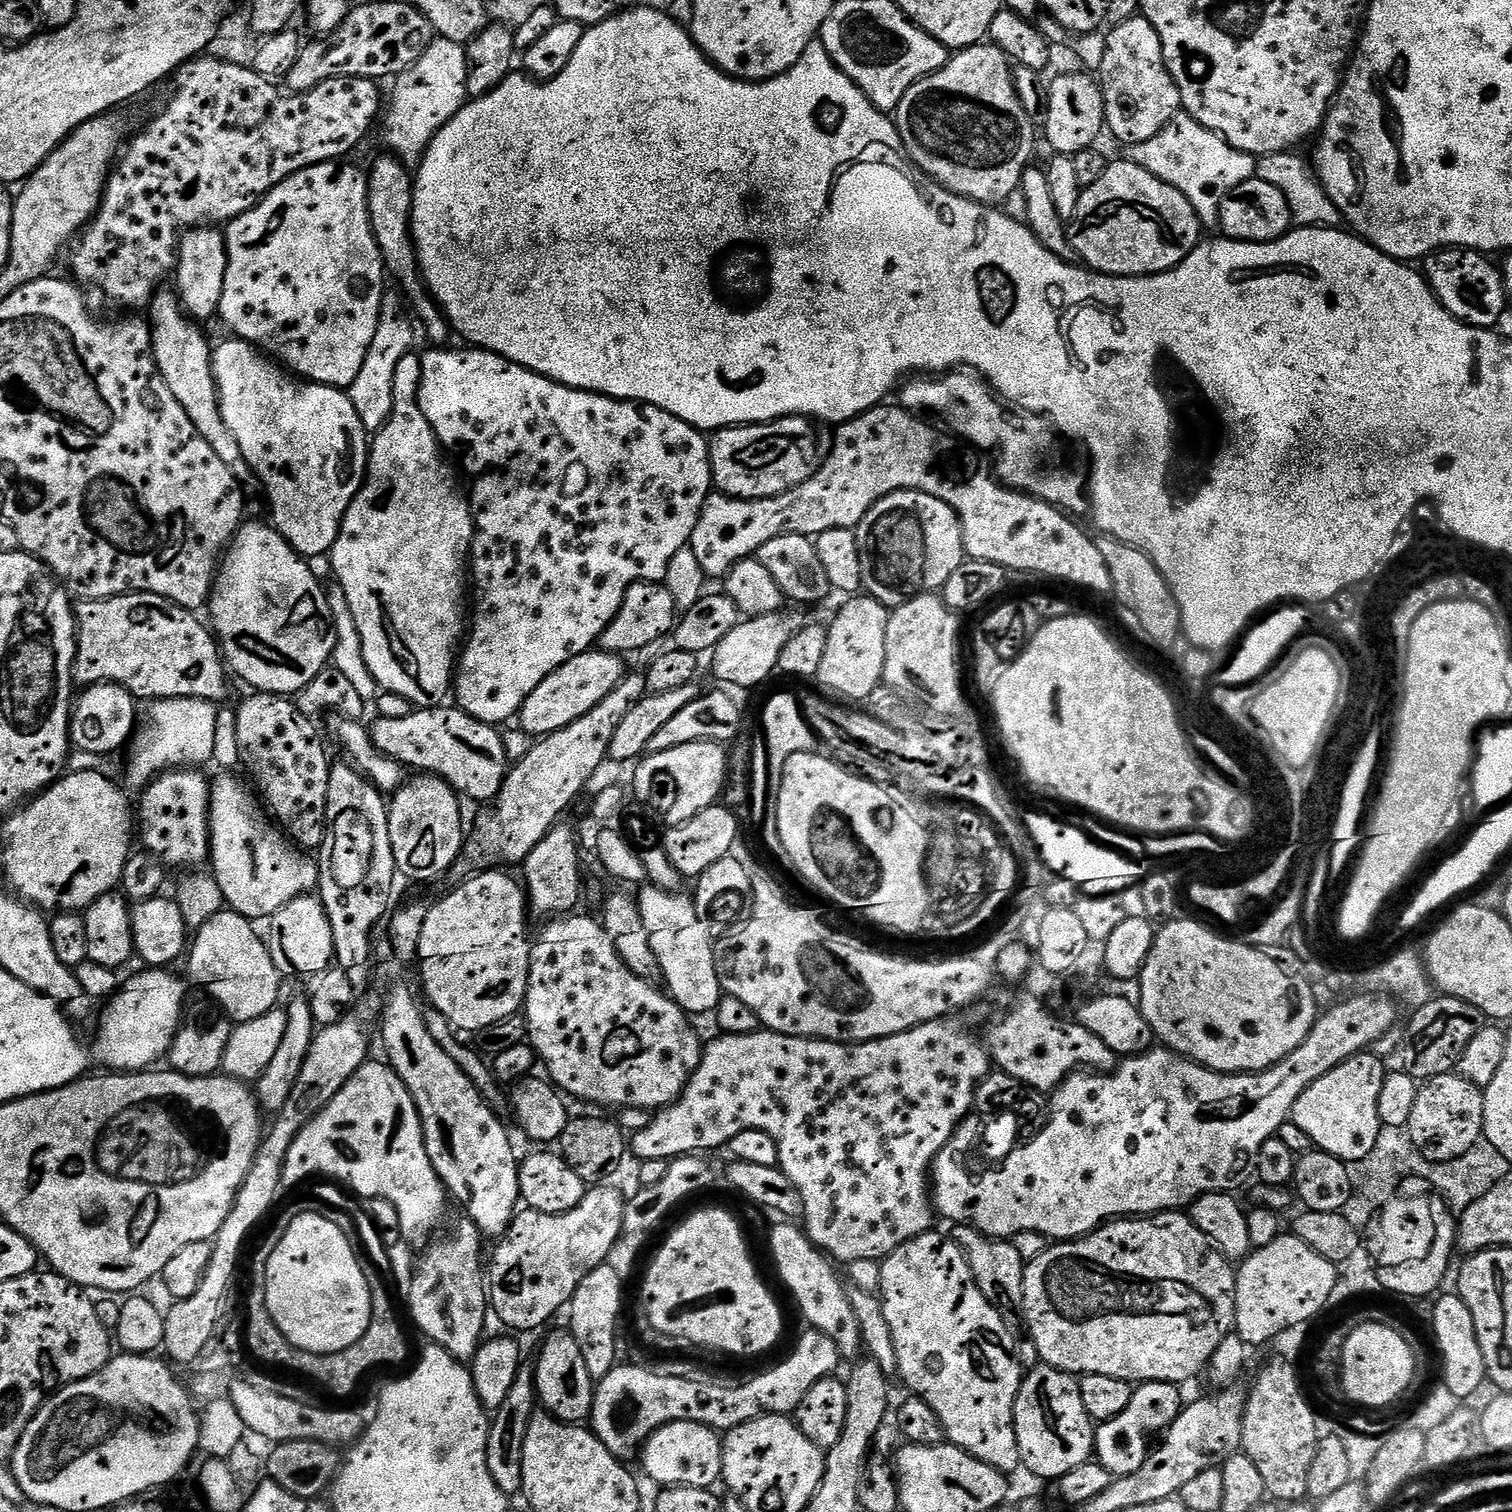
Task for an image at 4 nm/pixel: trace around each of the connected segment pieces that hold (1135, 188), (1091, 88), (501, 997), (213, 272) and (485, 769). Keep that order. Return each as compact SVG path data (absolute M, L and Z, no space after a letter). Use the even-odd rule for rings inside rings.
M1121 158L1117 164L1114 164L1114 162L1109 163L1098 180L1081 191L1078 198L1078 210L1074 210L1074 218L1067 225L1067 230L1068 241L1074 246L1077 257L1091 271L1104 272L1107 276L1156 276L1160 272L1168 272L1171 268L1178 267L1202 240L1202 235L1200 236L1200 232L1202 233L1200 219L1194 210L1194 206L1190 206L1186 194L1182 194L1182 190L1174 190L1174 186L1162 182L1162 178L1154 178L1154 174L1150 174L1150 170L1138 166L1133 160L1127 158Z
M1083 71L1066 74L1052 84L1047 85L1048 118L1043 121L1042 128L1048 135L1048 144L1056 154L1074 157L1084 148L1091 148L1096 144L1100 131L1105 131L1104 123L1104 95L1099 83L1091 75Z
M487 870L473 875L463 884L453 887L449 896L433 903L422 926L418 955L420 980L428 995L428 1004L442 1013L461 1033L475 1034L502 1018L517 1015L528 995L528 969L532 966L530 932L524 929L526 892L504 870Z
M212 226L191 229L180 238L174 281L180 289L180 307L191 319L205 322L220 311L220 299L226 282L228 241L223 231Z
M448 707L421 708L406 718L380 716L377 724L370 728L374 746L400 764L413 764L421 773L439 776L465 797L468 795L477 802L491 801L499 793L510 769L503 735L493 725L461 712L459 707Z

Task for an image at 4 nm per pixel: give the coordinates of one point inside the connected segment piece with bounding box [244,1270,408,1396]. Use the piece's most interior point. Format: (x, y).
(385, 1342)

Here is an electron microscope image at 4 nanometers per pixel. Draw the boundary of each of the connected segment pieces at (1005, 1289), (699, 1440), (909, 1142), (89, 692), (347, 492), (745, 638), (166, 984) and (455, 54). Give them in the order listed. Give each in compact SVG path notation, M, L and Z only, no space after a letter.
M971 1226L953 1227L950 1235L968 1259L978 1290L982 1290L985 1298L997 1308L1005 1320L1019 1321L1024 1310L1024 1269L1026 1267L1022 1254L1018 1254L1018 1250L1014 1250L1014 1246L1007 1239L986 1236Z
M675 1420L662 1426L644 1443L644 1472L656 1486L694 1486L712 1488L721 1479L720 1449L722 1440L713 1429L689 1420Z
M956 1018L931 1020L925 1024L914 1026L902 1034L887 1036L881 1040L862 1040L859 1042L841 1042L839 1040L809 1040L807 1036L783 1036L777 1032L761 1030L750 1034L717 1035L712 1045L703 1049L698 1070L694 1070L686 1089L686 1101L669 1106L655 1117L649 1131L637 1132L631 1137L630 1152L637 1156L637 1161L668 1160L677 1156L692 1153L707 1153L707 1148L720 1148L727 1145L735 1136L746 1130L762 1130L774 1138L780 1155L779 1168L784 1171L786 1178L794 1182L794 1190L798 1190L800 1201L804 1207L802 1213L802 1227L808 1233L809 1240L833 1261L841 1260L844 1266L863 1260L883 1261L898 1246L910 1242L921 1236L923 1232L933 1227L934 1205L930 1191L930 1173L937 1154L944 1149L946 1142L956 1132L956 1127L963 1120L969 1119L976 1103L976 1087L981 1080L988 1077L990 1071L990 1057L987 1047L980 1044L964 1032L962 1025Z
M112 681L89 685L83 692L81 698L79 695L75 701L69 720L69 739L83 755L103 758L120 749L129 740L136 724L137 701L128 688Z
M228 338L225 344L216 344L212 354L212 373L216 379L216 392L220 396L220 413L230 426L234 438L238 438L238 446L242 446L242 454L246 454L246 462L250 462L252 471L256 473L257 481L268 491L268 500L272 503L272 520L277 532L287 540L293 550L300 553L301 557L307 558L314 555L331 553L335 540L339 536L340 528L343 526L343 518L347 514L347 508L351 506L352 500L365 485L365 476L368 473L368 459L370 449L370 436L362 426L358 418L358 410L350 402L347 391L339 388L331 388L329 384L318 384L305 382L295 375L289 374L279 363L273 362L265 353L257 350L245 340Z
M788 611L741 619L711 653L713 674L722 683L733 684L736 688L756 688L772 671L775 673L786 642L790 642L796 632L806 627L806 619L804 620L802 613Z
M144 970L137 976L125 979L117 988L115 996L103 1005L104 1013L100 1016L100 1029L96 1032L96 1056L105 1064L105 1069L115 1070L120 1074L131 1074L153 1067L155 1060L163 1061L168 1054L168 1048L182 1023L182 1013L185 1011L184 984L176 976L171 976L168 970Z
M435 37L422 58L395 77L393 84L391 107L383 117L384 140L405 171L414 172L433 138L469 99L467 49L444 37Z

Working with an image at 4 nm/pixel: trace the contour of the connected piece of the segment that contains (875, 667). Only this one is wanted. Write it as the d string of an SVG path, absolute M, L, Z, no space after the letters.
M856 594L836 612L832 625L827 625L826 654L822 654L818 680L821 680L832 692L840 696L849 696L852 700L867 701L875 687L884 679L886 666L886 626L888 625L889 609L867 594Z

